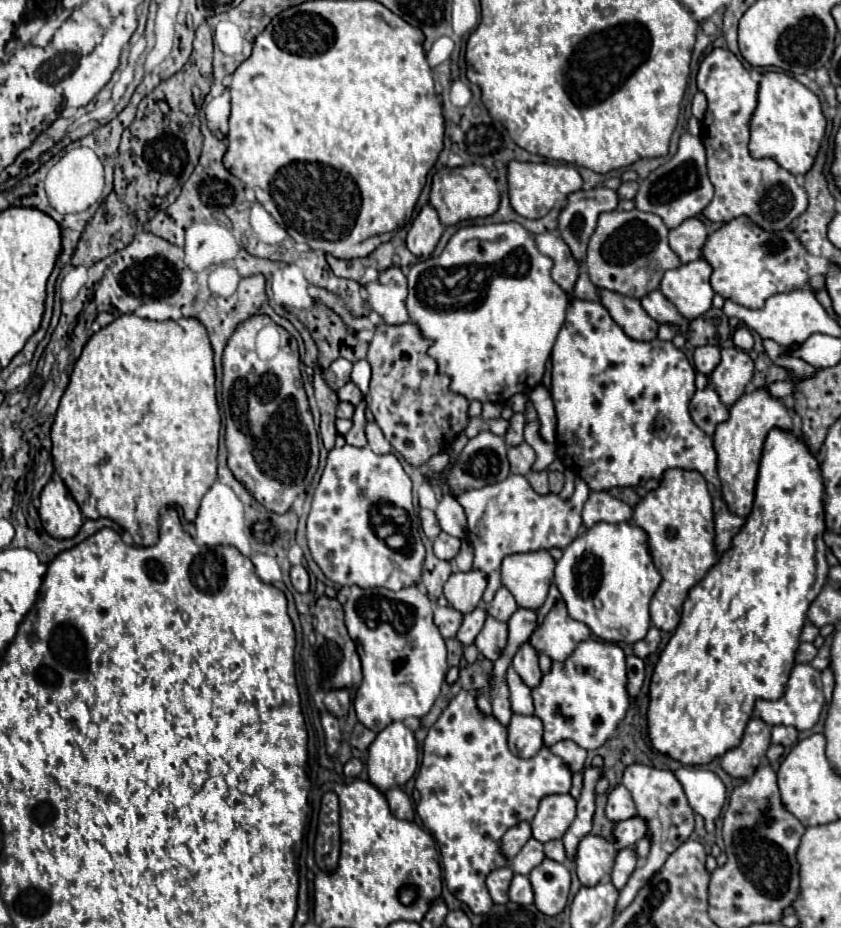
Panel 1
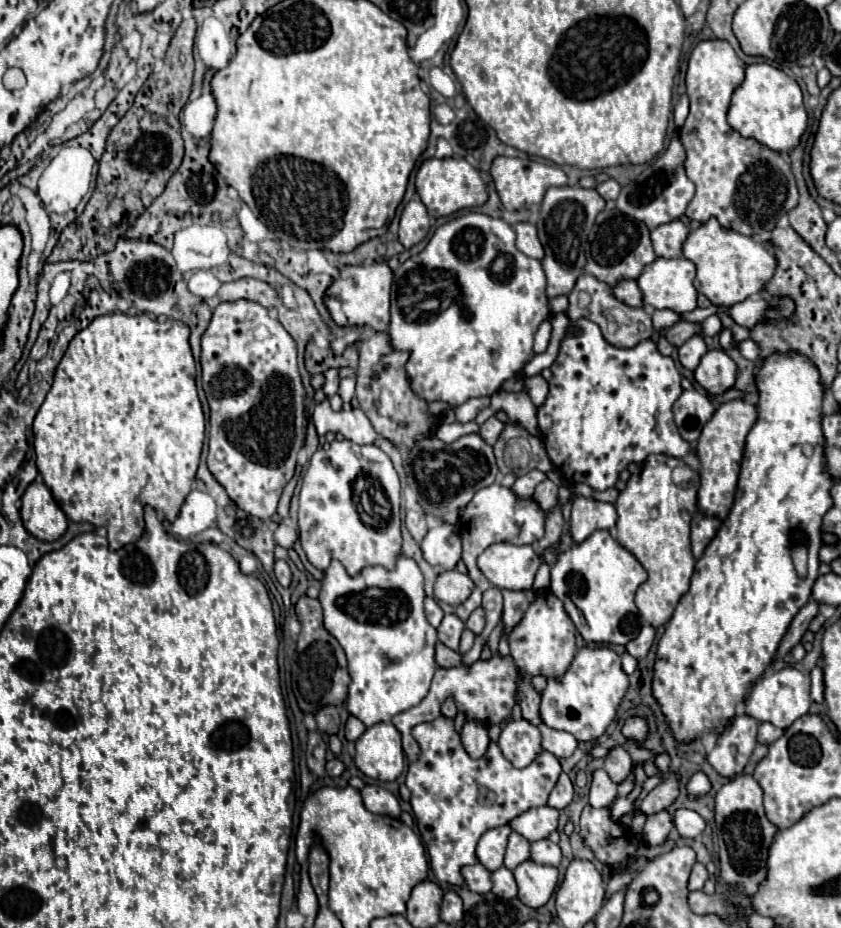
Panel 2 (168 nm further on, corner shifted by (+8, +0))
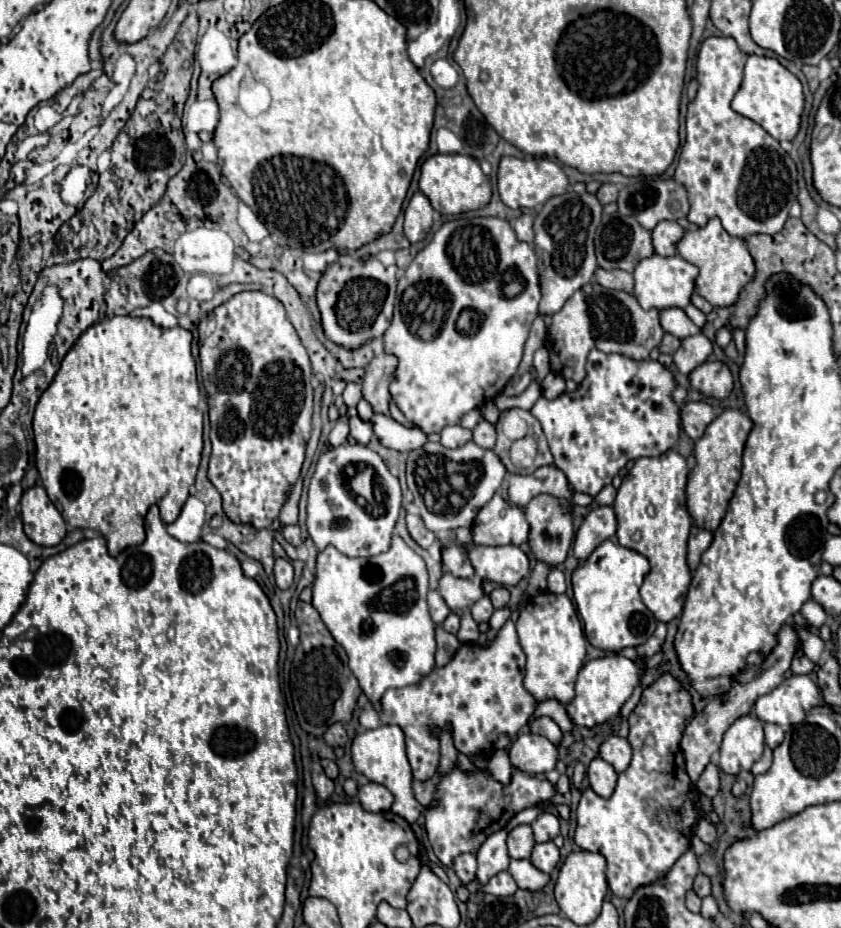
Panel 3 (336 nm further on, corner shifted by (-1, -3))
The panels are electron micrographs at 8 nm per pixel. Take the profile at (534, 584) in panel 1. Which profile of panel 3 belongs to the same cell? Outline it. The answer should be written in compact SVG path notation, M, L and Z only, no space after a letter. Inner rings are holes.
M513 544L495 548L469 548L469 560L477 576L485 576L499 586L515 586L529 576L527 554Z

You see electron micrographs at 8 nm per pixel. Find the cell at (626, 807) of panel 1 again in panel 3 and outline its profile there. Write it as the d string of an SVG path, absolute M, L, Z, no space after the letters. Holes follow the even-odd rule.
M595 758L589 764L587 770L587 778L591 788L601 796L601 798L611 798L611 794L615 792L615 784L617 784L617 772L611 768L611 764L607 764L601 758Z

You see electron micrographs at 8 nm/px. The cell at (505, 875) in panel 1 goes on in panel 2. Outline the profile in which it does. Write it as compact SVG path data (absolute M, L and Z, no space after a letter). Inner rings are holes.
M480 863L462 867L462 879L464 879L464 885L474 893L488 893L492 887L490 871L486 871Z

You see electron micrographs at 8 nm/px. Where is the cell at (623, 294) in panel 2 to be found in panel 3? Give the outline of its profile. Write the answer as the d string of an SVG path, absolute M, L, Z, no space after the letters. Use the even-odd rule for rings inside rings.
M597 268L595 280L599 284L603 284L605 288L633 294L633 274L629 274L629 272L603 272L601 268Z

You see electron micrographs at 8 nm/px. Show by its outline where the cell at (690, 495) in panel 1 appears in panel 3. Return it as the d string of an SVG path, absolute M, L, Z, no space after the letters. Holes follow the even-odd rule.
M669 450L653 458L639 458L631 472L623 478L613 502L619 544L643 554L651 564L651 572L641 586L643 604L659 622L665 624L681 614L687 588L693 580L687 566L687 540L693 524L687 512L685 494L689 472L685 458L677 450Z

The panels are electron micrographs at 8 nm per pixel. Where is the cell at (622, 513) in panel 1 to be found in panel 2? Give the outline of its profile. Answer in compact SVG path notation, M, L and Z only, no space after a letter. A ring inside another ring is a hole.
M576 497L572 503L570 535L574 543L582 543L598 529L612 529L616 525L616 509L612 503L602 503L586 497Z

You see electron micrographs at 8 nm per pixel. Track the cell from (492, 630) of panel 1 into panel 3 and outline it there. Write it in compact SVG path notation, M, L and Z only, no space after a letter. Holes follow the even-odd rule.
M483 596L479 602L475 602L475 604L473 604L471 614L473 614L475 622L479 624L479 622L489 622L489 618L491 618L493 610L495 610L495 608L493 608L493 604L491 604L489 596Z

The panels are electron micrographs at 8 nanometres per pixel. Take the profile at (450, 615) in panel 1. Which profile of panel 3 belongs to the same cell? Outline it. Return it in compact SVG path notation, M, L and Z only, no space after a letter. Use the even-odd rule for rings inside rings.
M431 590L429 592L429 596L427 596L427 602L429 602L429 612L431 612L431 620L437 624L437 626L441 626L443 622L445 622L445 618L449 616L449 608L447 608L447 604L445 604L445 600L435 592L435 590Z

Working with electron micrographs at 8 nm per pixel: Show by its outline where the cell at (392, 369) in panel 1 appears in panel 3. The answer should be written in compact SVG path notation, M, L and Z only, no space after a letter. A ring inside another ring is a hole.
M379 354L375 356L369 366L365 368L363 376L363 398L373 406L375 414L389 414L389 404L393 402L389 384L395 378L395 368L397 368L397 356L393 354Z

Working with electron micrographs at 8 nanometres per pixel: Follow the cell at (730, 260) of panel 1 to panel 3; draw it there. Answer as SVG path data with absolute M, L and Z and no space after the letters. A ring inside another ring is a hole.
M719 218L709 220L707 226L697 228L695 232L685 232L683 240L677 244L677 252L681 258L685 258L687 262L691 262L699 268L699 276L695 280L695 292L719 308L733 306L739 298L739 292L757 274L755 260L753 260L747 244L741 238L729 236L725 232L725 228L721 226Z

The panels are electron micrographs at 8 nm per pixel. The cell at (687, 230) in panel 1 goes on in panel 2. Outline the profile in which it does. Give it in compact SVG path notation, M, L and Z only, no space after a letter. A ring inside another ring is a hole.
M678 219L652 229L650 237L652 237L652 247L654 247L656 255L666 257L666 259L682 255L682 243L686 241L688 233L690 233L690 229Z

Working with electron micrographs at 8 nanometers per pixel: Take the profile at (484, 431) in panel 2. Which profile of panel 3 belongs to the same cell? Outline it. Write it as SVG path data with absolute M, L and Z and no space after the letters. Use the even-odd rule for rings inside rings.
M483 420L473 428L473 442L479 444L481 448L493 448L495 440L497 440L497 432L491 422Z

